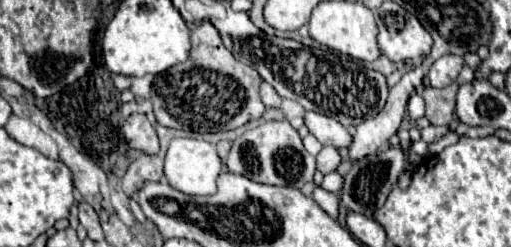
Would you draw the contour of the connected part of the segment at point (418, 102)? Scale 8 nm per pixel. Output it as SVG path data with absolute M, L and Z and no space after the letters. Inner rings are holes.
M411 94L409 102L407 102L407 114L411 120L417 120L425 114L425 106L423 106L423 98L419 98L419 94Z

